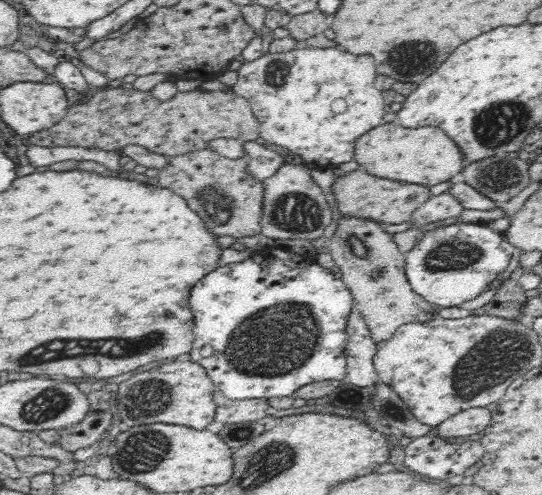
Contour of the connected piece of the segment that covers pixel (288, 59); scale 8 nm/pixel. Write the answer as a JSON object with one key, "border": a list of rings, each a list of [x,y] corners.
{"border":[[[296,47],[295,49],[283,53],[264,53],[260,58],[244,63],[238,70],[238,82],[232,86],[232,90],[243,96],[251,106],[254,116],[259,122],[259,133],[260,137],[265,139],[269,144],[275,144],[279,147],[288,149],[289,152],[296,154],[300,158],[303,157],[302,161],[305,163],[316,165],[321,167],[328,163],[333,165],[339,165],[347,163],[347,161],[353,161],[355,159],[355,143],[361,135],[369,133],[371,129],[383,125],[383,119],[385,119],[385,101],[381,90],[376,88],[375,85],[375,59],[371,55],[363,55],[363,57],[355,57],[348,51],[341,52],[338,48],[309,48],[309,47]]]}

